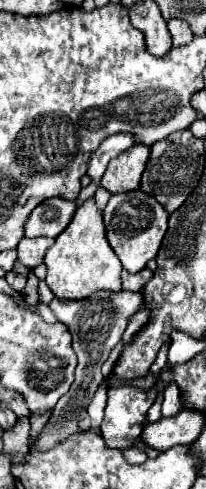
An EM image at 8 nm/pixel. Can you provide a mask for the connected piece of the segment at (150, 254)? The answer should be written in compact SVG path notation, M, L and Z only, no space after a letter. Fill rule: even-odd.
M130 191L130 193L118 193L112 195L106 209L102 211L104 227L106 227L106 239L118 259L122 261L124 269L128 273L138 273L146 267L150 259L156 257L160 243L164 239L164 233L168 229L168 213L164 207L144 191Z

